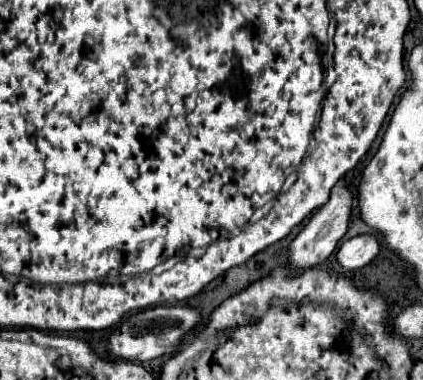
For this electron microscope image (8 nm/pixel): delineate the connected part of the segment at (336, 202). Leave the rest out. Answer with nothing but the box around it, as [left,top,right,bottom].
[289,179,353,269]

